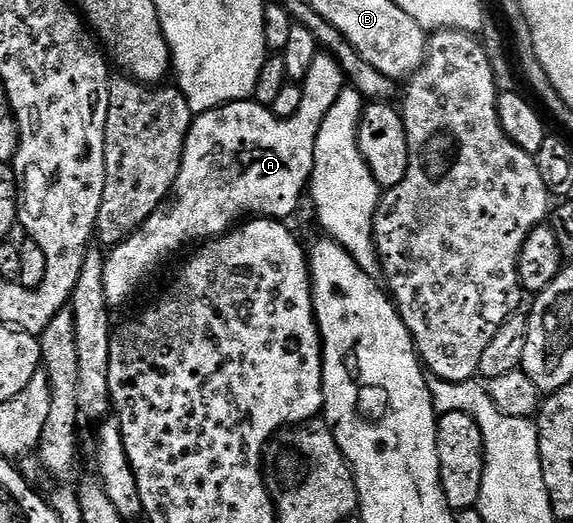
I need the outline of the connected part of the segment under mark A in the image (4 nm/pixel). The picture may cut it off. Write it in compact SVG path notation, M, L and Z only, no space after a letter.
M249 102L225 103L210 111L202 111L194 118L185 138L181 168L168 199L155 209L155 213L151 213L151 217L147 217L145 224L137 228L131 238L124 239L108 252L103 269L103 289L110 308L123 306L140 289L141 282L180 247L215 239L250 217L285 221L296 209L301 182L307 179L306 172L304 175L297 168L301 163L297 156L297 127L293 123L277 123L276 117L268 115L265 112L268 110L260 102Z

